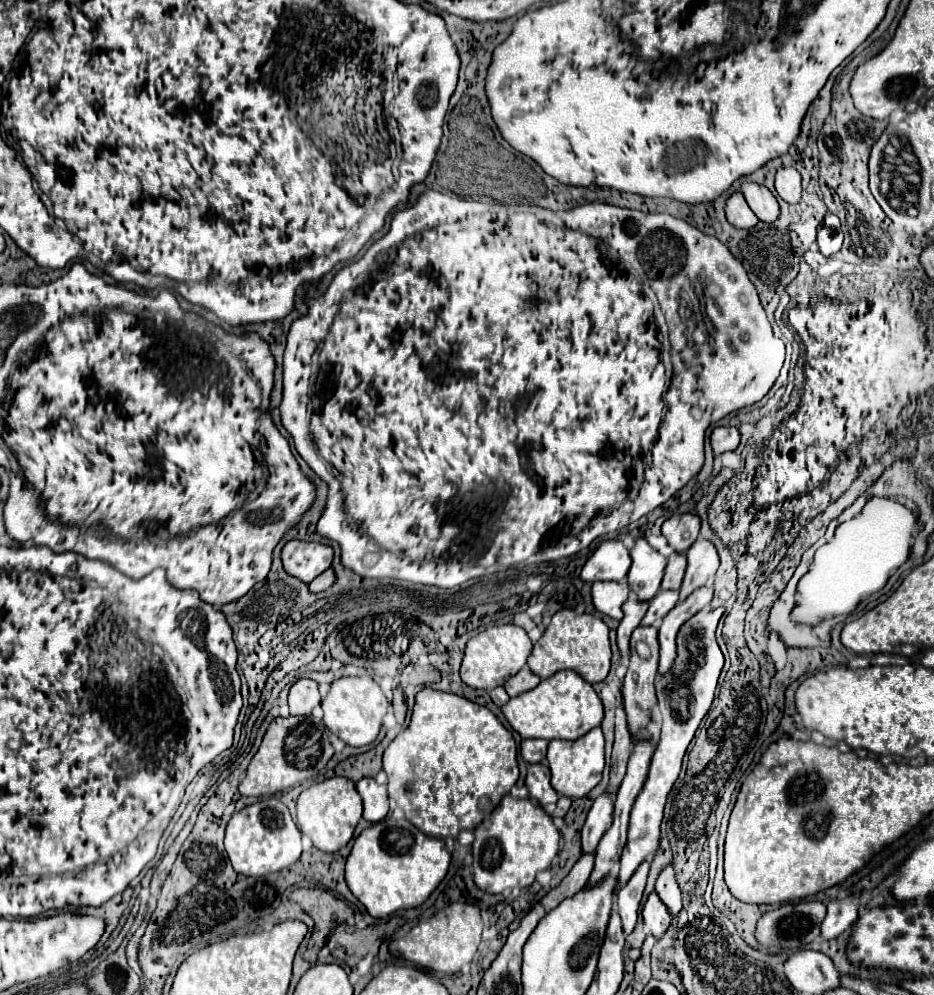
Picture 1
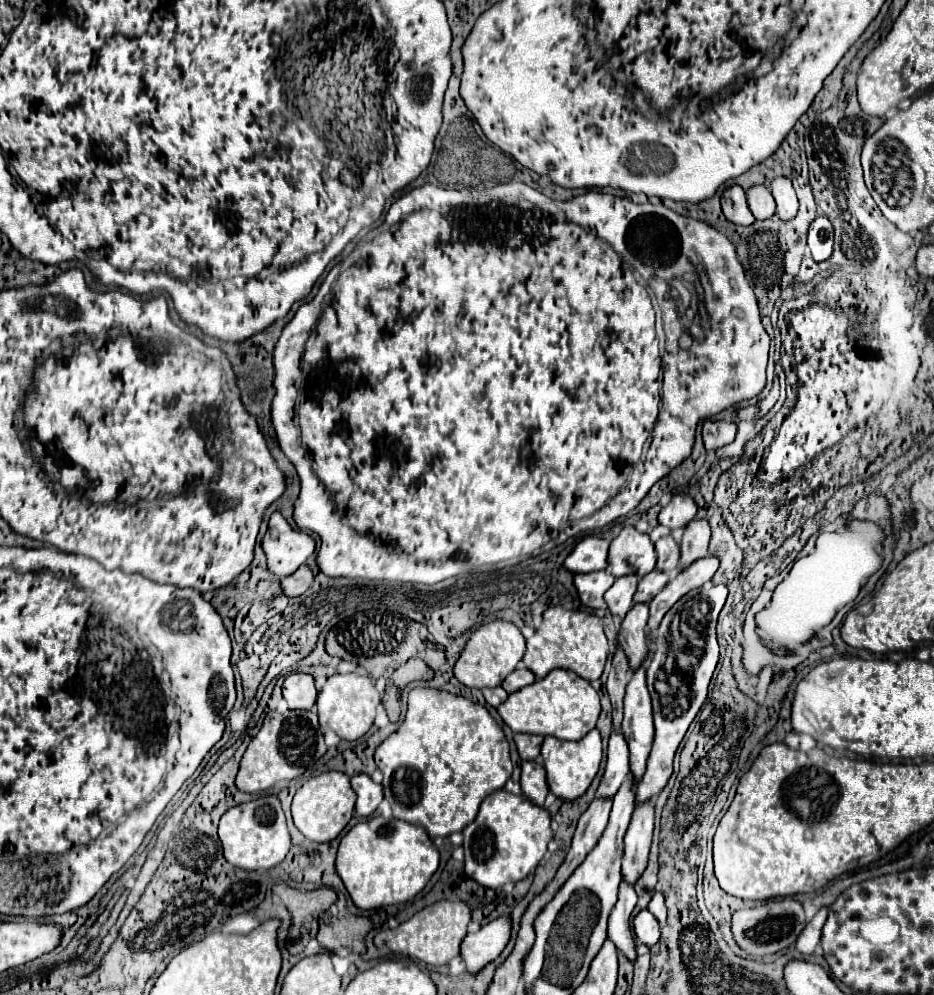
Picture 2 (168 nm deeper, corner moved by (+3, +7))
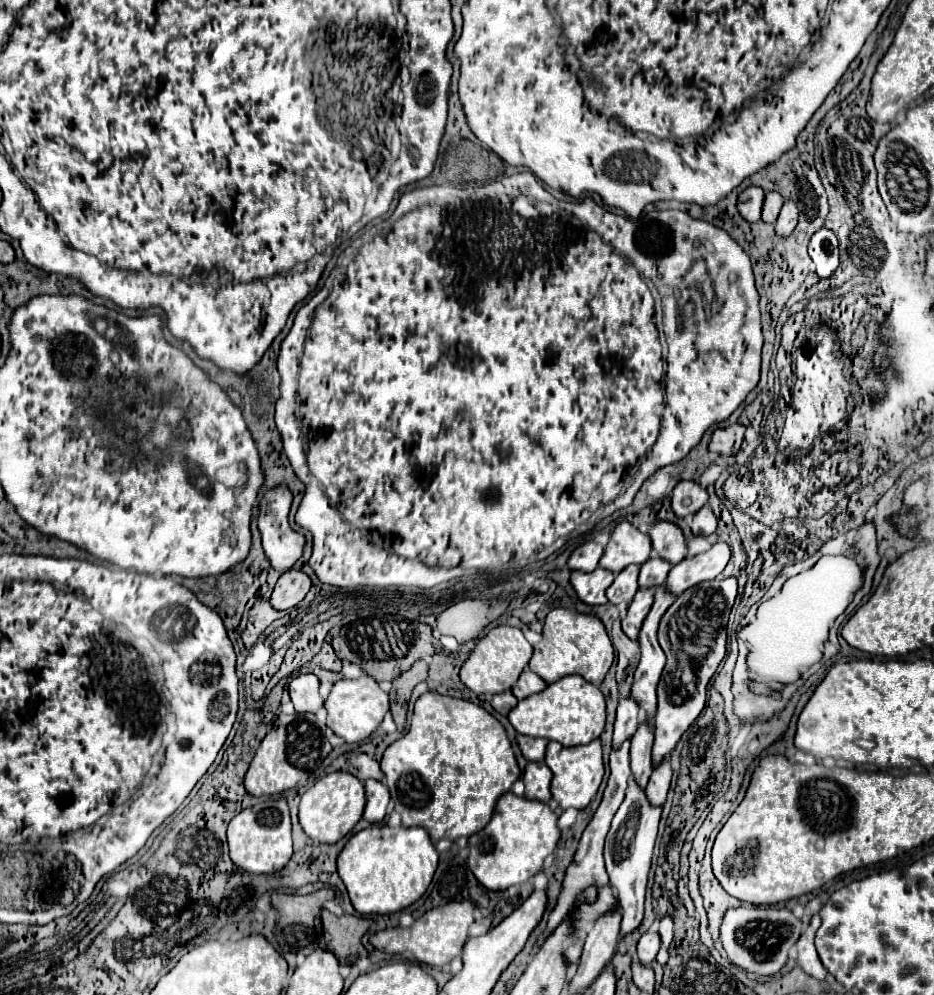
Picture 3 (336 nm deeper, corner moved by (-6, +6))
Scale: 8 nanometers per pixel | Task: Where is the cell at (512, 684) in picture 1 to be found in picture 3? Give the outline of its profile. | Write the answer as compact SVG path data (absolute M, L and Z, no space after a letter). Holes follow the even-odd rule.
M525 669L525 671L521 673L521 677L519 677L519 681L511 687L511 693L513 693L517 699L525 699L525 697L529 697L529 695L533 695L533 693L543 691L545 687L547 687L547 683L545 683L539 675L535 675L531 669Z

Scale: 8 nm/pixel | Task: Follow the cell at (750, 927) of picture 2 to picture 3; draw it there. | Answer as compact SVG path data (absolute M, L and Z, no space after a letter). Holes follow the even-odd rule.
M737 907L729 909L721 923L721 941L727 957L737 967L757 975L773 975L787 963L787 953L803 933L803 923L791 909L773 907Z

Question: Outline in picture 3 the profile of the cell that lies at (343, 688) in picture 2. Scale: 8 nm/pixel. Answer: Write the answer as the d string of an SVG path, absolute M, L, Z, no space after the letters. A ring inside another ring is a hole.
M361 675L359 679L353 681L339 679L325 701L325 709L327 709L327 725L333 729L333 733L343 737L347 743L357 743L367 739L381 725L389 709L389 695L369 675Z

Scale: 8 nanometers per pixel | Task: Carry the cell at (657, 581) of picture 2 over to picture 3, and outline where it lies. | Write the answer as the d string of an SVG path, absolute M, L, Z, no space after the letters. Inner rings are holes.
M649 559L647 563L641 565L639 587L653 587L655 589L655 585L665 585L669 571L671 571L671 563L663 561L663 559Z

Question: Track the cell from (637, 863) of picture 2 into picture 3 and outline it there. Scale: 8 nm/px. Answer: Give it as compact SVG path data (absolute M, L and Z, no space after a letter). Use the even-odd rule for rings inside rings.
M665 759L661 767L653 769L653 775L647 785L647 797L651 797L651 805L661 805L661 807L665 805L669 783L671 783L671 765Z

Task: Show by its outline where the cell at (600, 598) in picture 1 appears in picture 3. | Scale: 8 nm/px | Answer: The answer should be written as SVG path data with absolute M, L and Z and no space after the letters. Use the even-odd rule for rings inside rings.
M597 567L591 573L571 573L571 585L577 591L579 599L587 605L605 605L609 601L605 591L613 583L613 579L615 575L603 567Z

